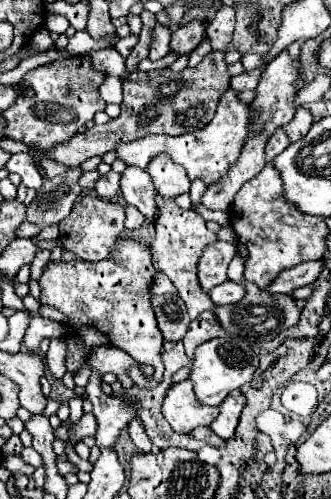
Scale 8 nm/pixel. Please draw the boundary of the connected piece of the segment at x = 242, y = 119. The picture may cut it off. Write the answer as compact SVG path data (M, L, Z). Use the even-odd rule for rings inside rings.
M227 90L221 100L219 100L219 108L215 118L211 120L211 124L207 124L205 128L201 128L199 132L191 132L191 134L181 134L181 136L147 136L129 144L121 144L117 146L117 156L125 160L127 166L137 166L137 168L147 168L149 162L159 156L159 154L167 154L173 162L181 164L187 170L189 180L201 178L207 186L217 184L231 168L231 164L237 164L243 144L249 138L249 126L255 122L255 110L251 108L251 104L243 104L237 96L237 90Z

